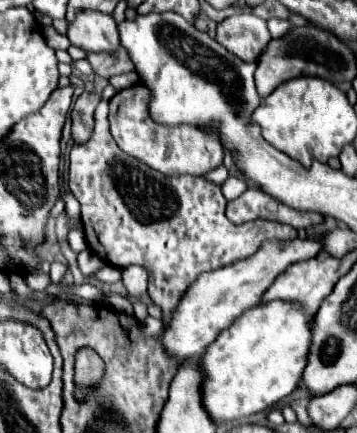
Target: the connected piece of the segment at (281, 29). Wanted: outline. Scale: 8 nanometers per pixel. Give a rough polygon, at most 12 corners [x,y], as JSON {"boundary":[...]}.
{"boundary":[[270,18],[268,30],[274,38],[288,34],[292,28],[284,18]]}

